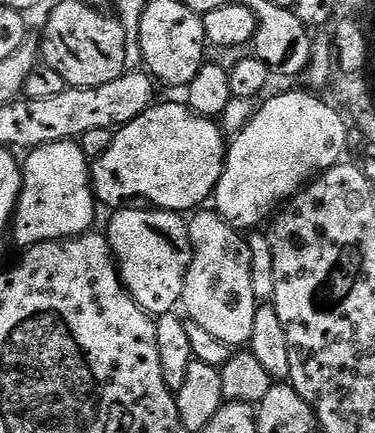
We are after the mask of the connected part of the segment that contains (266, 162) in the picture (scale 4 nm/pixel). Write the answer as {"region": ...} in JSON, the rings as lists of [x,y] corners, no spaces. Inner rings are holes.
{"region":[[[298,91],[283,92],[272,100],[264,99],[262,101],[264,104],[260,103],[256,107],[251,121],[230,141],[227,160],[223,164],[223,173],[215,187],[213,208],[222,220],[227,220],[234,228],[248,230],[247,228],[257,227],[263,219],[266,221],[280,205],[290,201],[291,197],[304,185],[344,159],[343,151],[347,148],[349,124],[343,116],[344,121],[339,117],[340,109],[330,108],[325,101],[311,96],[315,94],[310,91]]]}

